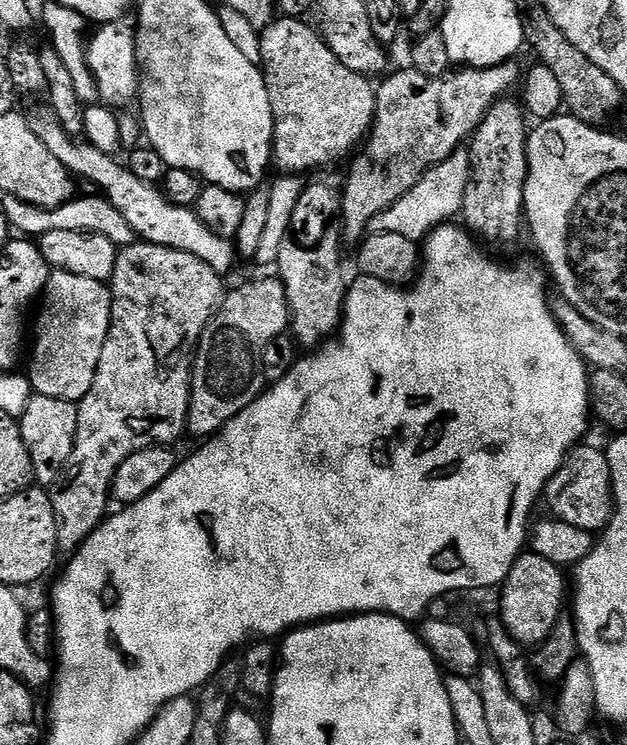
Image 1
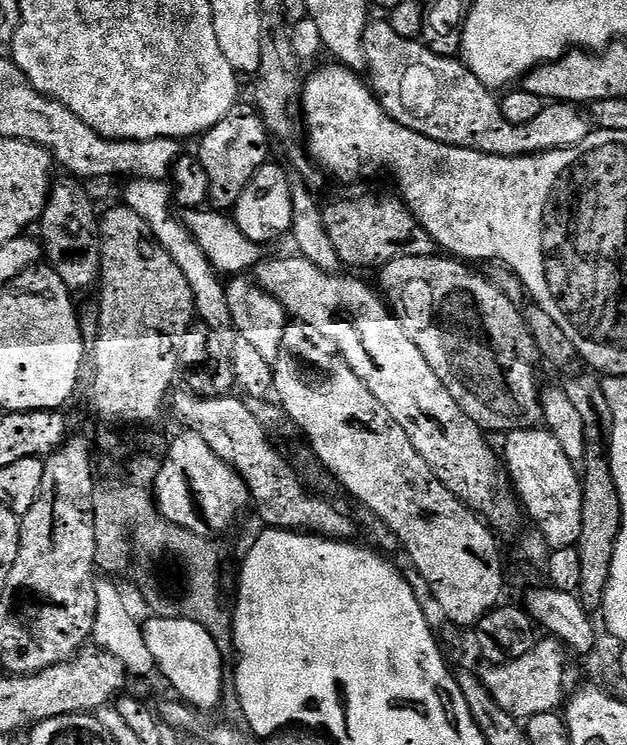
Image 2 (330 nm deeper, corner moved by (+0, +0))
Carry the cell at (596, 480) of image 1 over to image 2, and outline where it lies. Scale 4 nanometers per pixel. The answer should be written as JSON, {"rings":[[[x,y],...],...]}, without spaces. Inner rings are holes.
{"rings":[[[543,426],[523,428],[503,437],[502,463],[527,519],[546,538],[549,549],[574,548],[582,534],[582,486],[577,465],[566,458],[562,445]]]}

